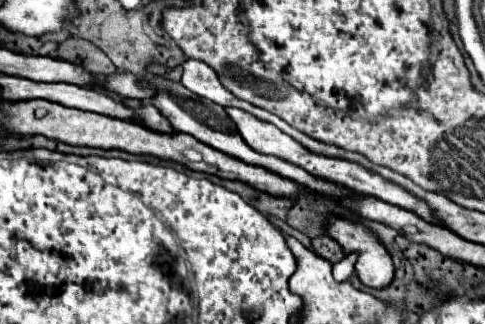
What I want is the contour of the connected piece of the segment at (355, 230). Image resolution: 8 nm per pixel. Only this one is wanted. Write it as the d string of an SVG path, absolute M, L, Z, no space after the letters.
M330 218L328 236L340 242L344 254L354 250L360 252L356 262L356 274L360 276L364 286L384 288L392 282L394 276L392 258L388 256L388 252L384 252L380 240L376 240L376 236L372 236L372 232L366 226L342 218Z

